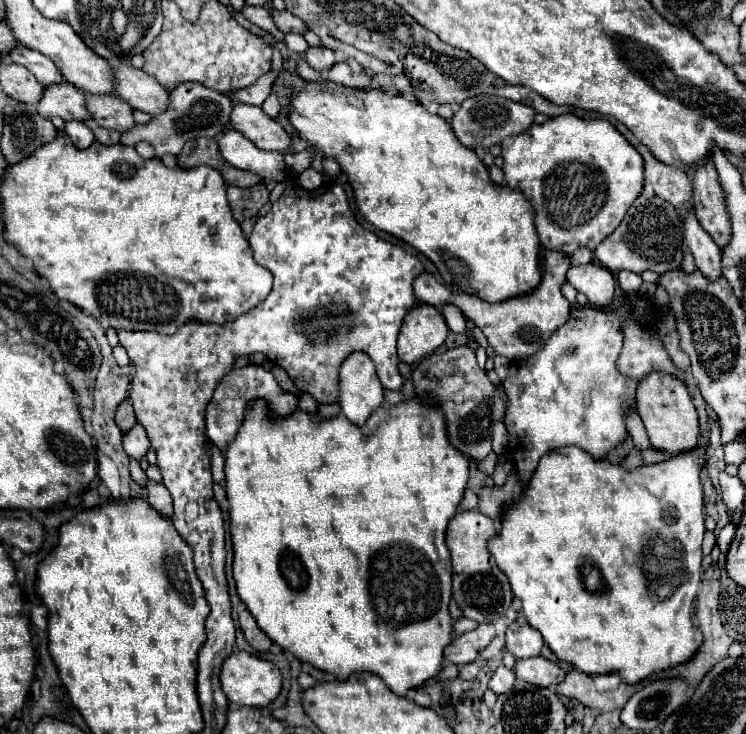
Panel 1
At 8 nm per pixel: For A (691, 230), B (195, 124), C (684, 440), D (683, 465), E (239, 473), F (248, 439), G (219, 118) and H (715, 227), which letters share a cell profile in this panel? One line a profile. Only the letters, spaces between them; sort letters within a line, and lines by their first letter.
A
B G
C
D
E F
H

